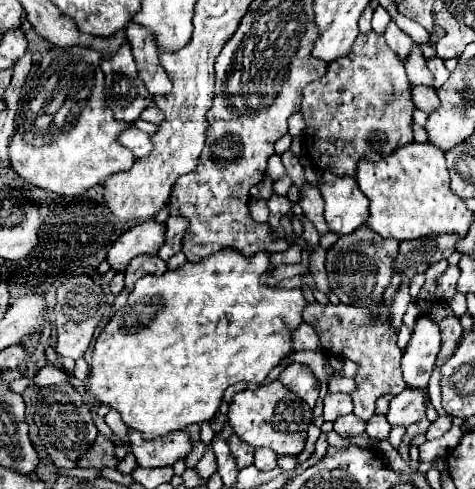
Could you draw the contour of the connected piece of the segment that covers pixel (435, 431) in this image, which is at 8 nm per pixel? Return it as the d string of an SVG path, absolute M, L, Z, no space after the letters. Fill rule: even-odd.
M448 415L448 417L438 417L436 421L430 423L430 427L428 427L428 431L426 431L426 439L428 439L428 441L438 439L438 437L442 437L446 431L450 431L450 427L452 427L452 417L450 417L450 415Z

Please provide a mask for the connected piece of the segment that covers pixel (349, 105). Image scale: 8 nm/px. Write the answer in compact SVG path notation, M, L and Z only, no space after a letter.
M376 31L360 33L344 59L328 65L324 77L304 89L302 117L306 121L306 151L316 169L356 177L358 161L380 161L394 149L412 143L412 95L404 63L392 55Z

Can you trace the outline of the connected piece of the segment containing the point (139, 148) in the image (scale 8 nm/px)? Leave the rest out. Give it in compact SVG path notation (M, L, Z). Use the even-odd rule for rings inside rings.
M128 127L118 135L118 143L122 147L128 147L136 159L148 155L148 151L152 151L152 143L150 143L150 135L136 129L136 127Z

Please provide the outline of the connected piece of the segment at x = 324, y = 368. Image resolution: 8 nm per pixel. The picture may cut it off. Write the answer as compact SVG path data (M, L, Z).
M290 351L284 359L290 359L290 357L292 357L292 363L302 363L302 365L310 367L319 382L329 383L330 377L332 377L332 367L330 367L326 355L316 353L316 351Z

